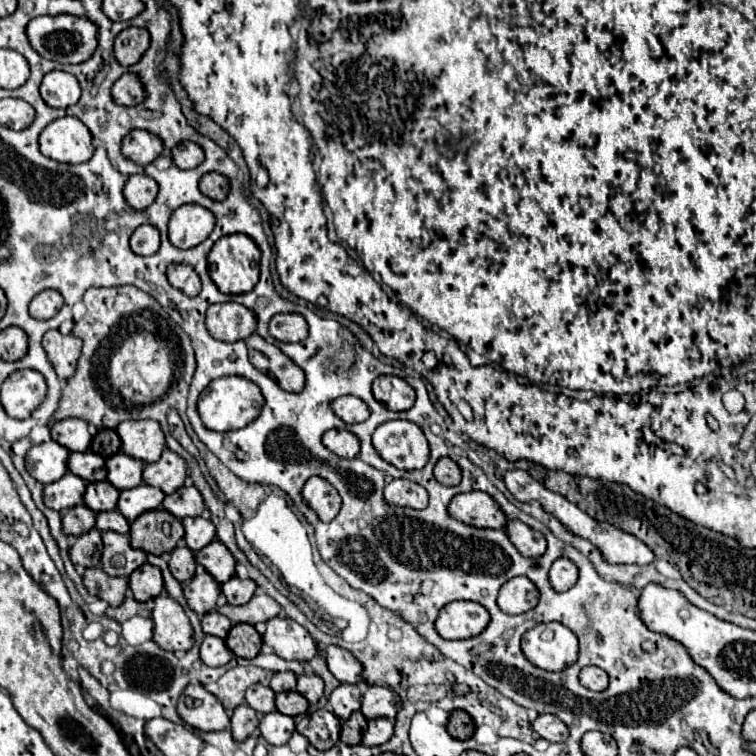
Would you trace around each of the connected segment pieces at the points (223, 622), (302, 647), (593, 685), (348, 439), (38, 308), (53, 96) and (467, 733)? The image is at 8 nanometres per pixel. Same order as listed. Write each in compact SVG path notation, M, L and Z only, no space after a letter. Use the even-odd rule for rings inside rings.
M210 611L210 613L206 613L206 615L202 617L202 629L204 629L204 633L208 633L208 635L216 635L216 637L226 639L226 635L228 635L230 629L232 629L232 623L230 623L230 619L224 617L222 613Z
M274 617L272 621L268 621L266 633L262 635L262 639L282 659L310 661L318 653L318 647L312 635L300 623L288 617Z
M584 667L580 673L580 683L590 691L604 691L608 687L608 675L600 667Z
M330 429L324 433L324 445L338 457L354 459L360 453L358 437L348 429Z
M46 289L32 299L30 315L34 319L52 319L62 309L62 305L64 305L64 297L54 289Z
M50 71L40 85L42 99L56 109L66 109L80 99L80 83L66 71Z
M456 709L450 713L450 721L448 721L446 729L456 739L470 739L474 735L474 721L466 711Z

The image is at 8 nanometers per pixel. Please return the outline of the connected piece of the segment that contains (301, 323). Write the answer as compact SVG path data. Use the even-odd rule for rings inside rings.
M278 313L270 321L270 335L278 341L296 343L308 337L308 323L300 313Z

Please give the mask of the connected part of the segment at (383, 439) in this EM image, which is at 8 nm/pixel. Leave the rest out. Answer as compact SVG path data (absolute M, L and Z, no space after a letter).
M386 421L372 435L374 449L398 469L422 469L430 459L430 445L412 421Z

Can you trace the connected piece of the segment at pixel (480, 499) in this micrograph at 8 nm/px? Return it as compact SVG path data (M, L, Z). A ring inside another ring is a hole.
M470 491L470 493L456 495L448 511L452 513L452 517L472 527L490 527L490 529L506 527L504 511L484 491Z

